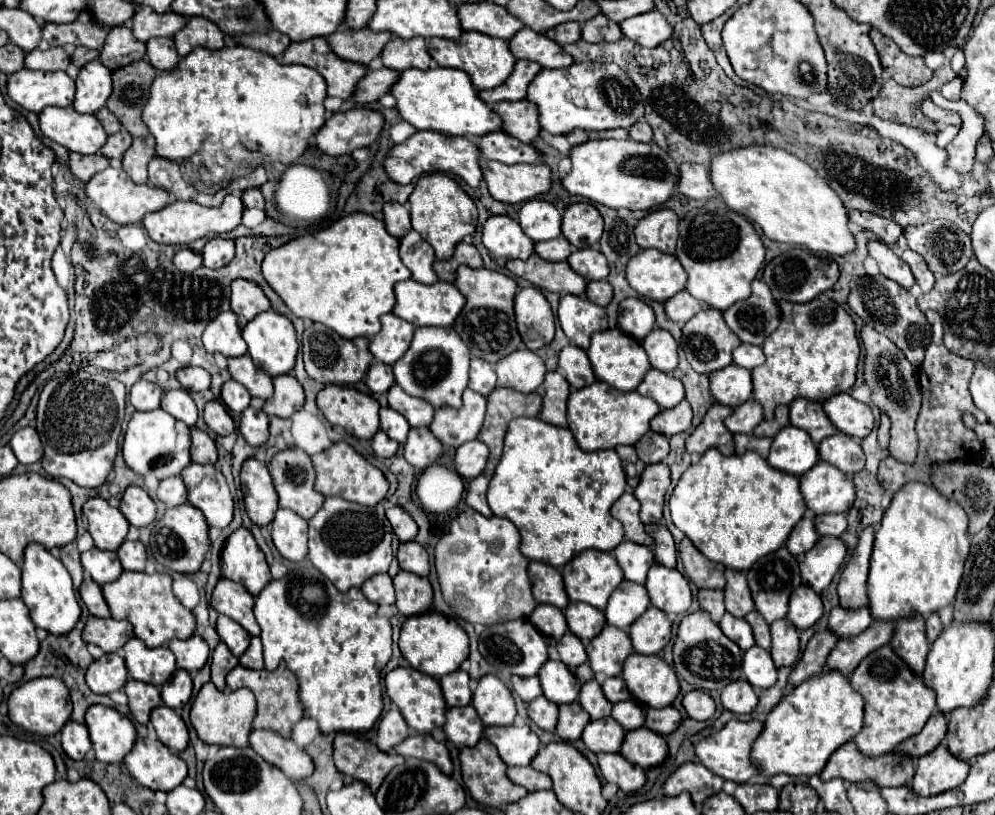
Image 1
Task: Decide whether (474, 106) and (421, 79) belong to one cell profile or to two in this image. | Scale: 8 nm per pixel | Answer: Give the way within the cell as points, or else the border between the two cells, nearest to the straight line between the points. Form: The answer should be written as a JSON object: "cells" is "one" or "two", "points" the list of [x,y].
{"cells":"one","points":[[478,111],[455,114],[435,92]]}

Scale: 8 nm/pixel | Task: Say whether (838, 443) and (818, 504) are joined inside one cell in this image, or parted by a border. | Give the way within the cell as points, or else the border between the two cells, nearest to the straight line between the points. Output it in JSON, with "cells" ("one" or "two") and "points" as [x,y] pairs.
{"cells":"two","points":[[820,461],[836,466],[845,476],[853,479]]}

